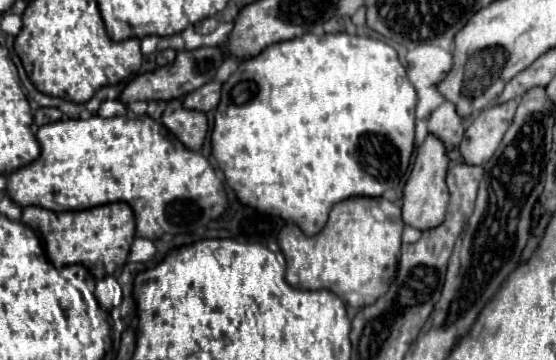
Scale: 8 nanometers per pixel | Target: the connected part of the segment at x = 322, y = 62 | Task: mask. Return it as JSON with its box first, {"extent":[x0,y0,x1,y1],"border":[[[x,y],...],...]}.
{"extent":[212,34,416,236],"border":[[[304,34],[300,38],[278,42],[262,50],[254,58],[246,58],[240,62],[238,70],[224,82],[222,100],[216,108],[214,128],[212,128],[212,154],[220,164],[220,170],[226,176],[226,184],[236,192],[238,200],[250,208],[260,212],[280,216],[284,220],[292,220],[300,226],[306,236],[318,234],[326,220],[330,208],[352,196],[382,196],[384,190],[394,188],[402,176],[406,174],[408,160],[414,148],[414,112],[416,112],[416,90],[410,84],[404,66],[398,60],[398,54],[392,46],[382,40],[372,40],[366,36],[348,36],[348,34]]]}

